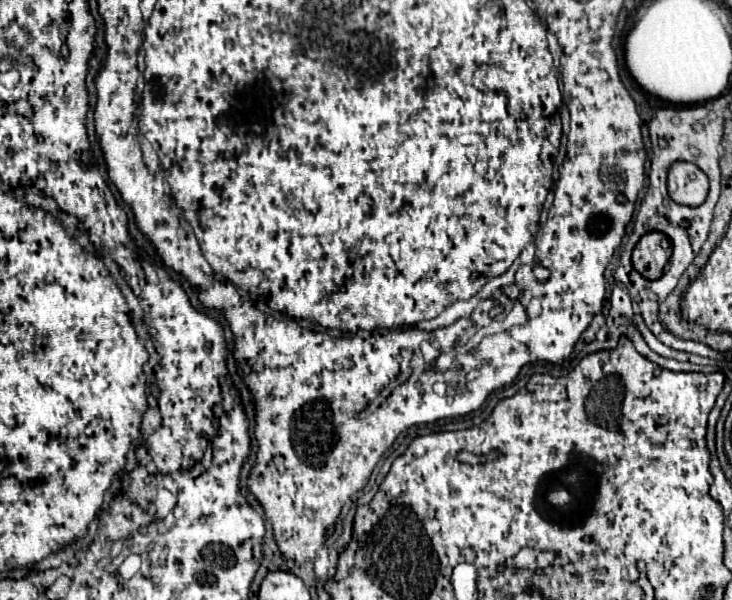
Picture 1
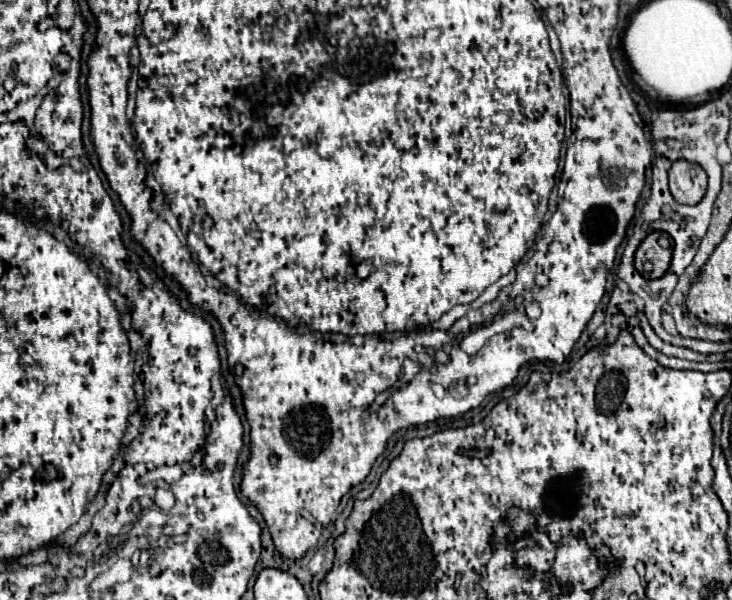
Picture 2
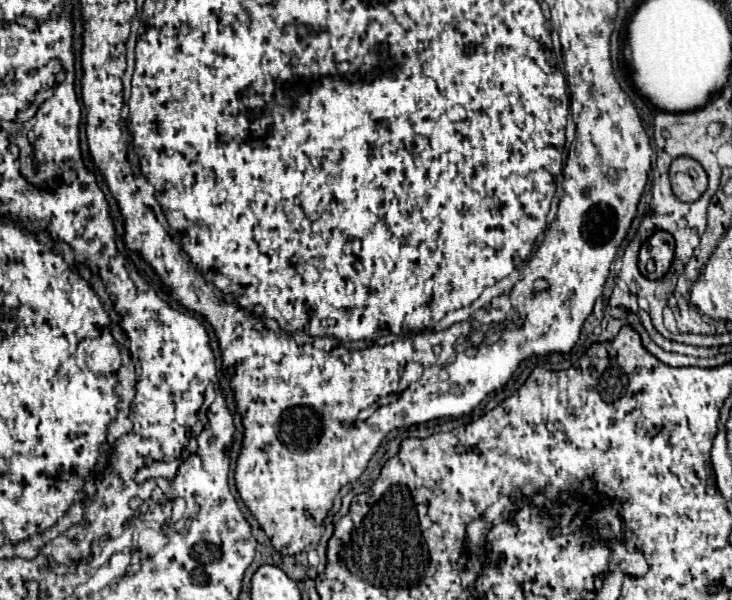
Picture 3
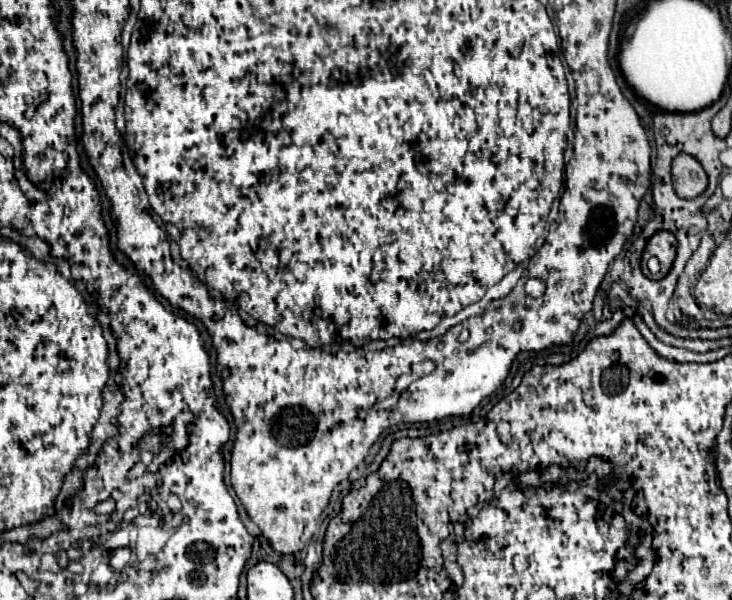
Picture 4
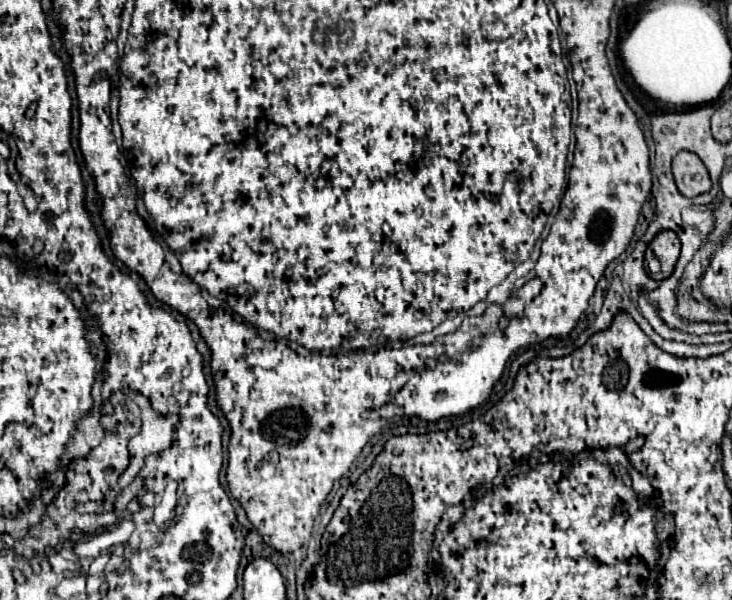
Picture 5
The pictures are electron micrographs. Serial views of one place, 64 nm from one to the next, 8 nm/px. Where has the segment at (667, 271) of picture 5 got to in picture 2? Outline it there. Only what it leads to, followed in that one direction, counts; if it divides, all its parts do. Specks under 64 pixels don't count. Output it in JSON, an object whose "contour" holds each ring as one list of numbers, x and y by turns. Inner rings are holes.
{"contour":[[652,232,642,240,642,244,636,250,636,270,644,278,662,278,670,266,670,258,672,258,670,236,666,232],[662,238,666,238,666,246,662,244],[646,260,654,264,652,272,644,272]]}

